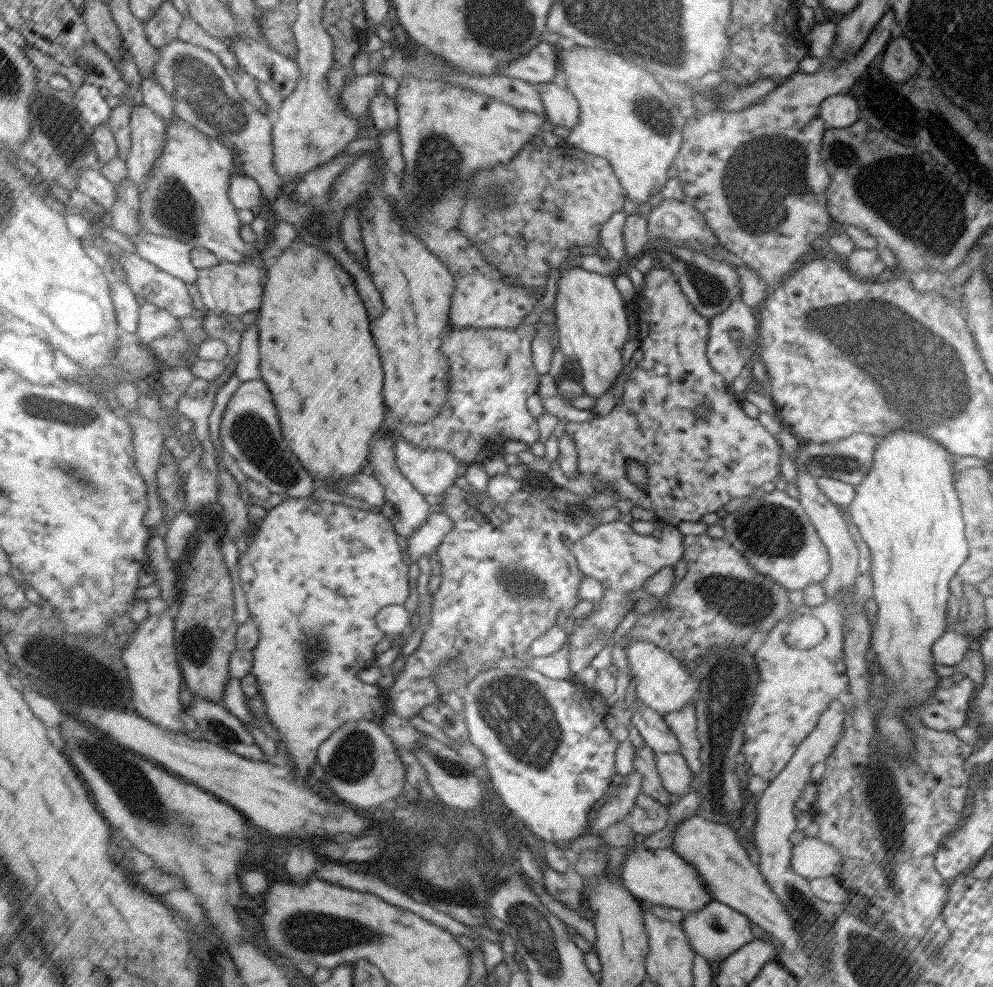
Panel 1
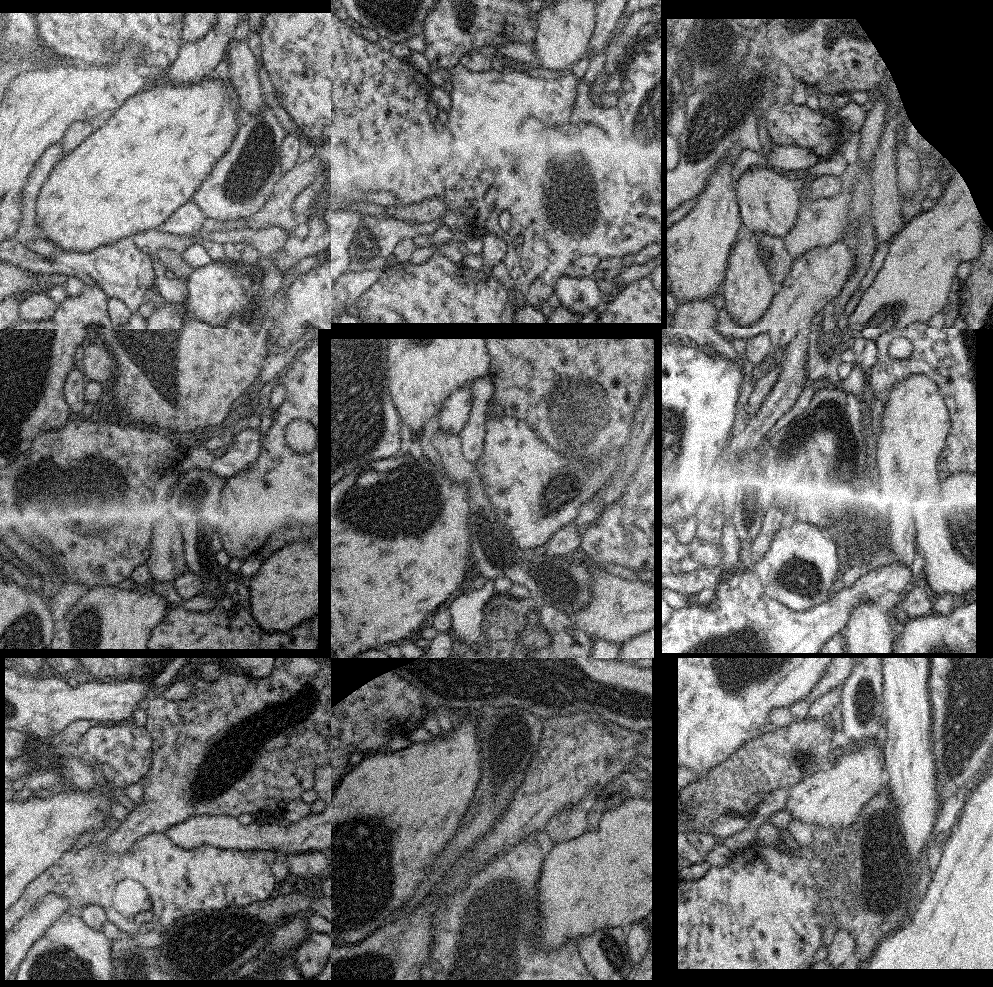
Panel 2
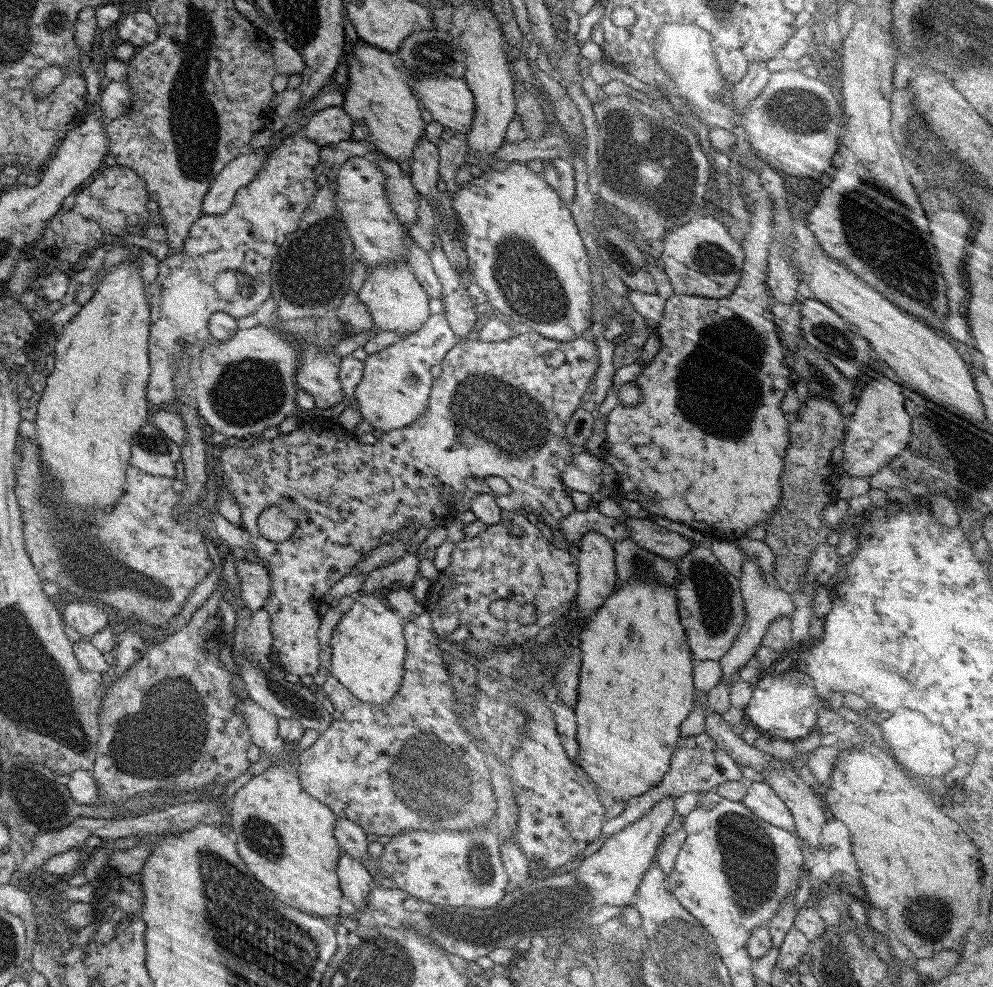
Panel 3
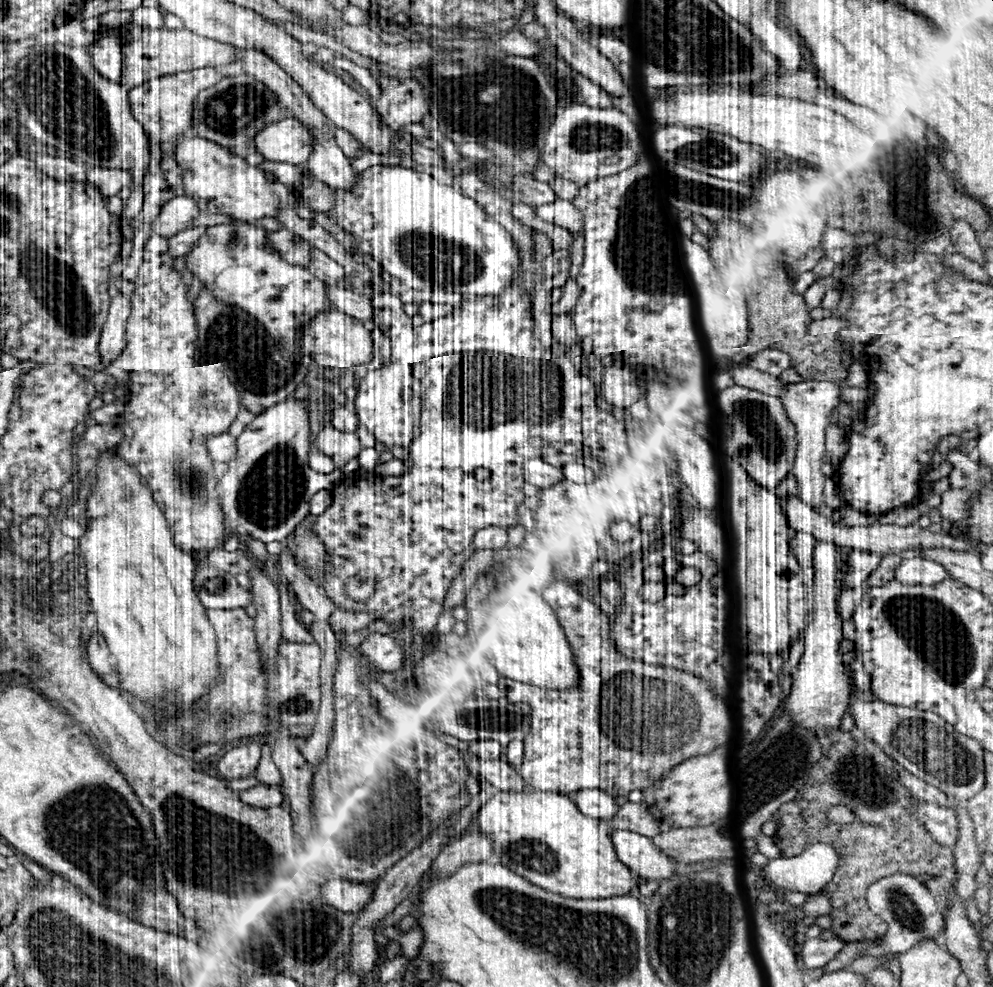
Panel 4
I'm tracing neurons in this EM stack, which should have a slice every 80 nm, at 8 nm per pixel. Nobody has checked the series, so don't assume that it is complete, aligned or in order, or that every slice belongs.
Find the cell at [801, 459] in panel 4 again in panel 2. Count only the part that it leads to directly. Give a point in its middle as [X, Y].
[278, 211]

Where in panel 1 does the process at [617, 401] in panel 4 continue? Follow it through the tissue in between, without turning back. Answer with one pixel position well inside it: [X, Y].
[427, 538]

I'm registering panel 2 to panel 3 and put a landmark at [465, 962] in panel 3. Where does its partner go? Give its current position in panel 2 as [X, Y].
[467, 562]

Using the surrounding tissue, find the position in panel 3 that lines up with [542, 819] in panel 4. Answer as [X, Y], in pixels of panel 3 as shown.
[293, 818]

